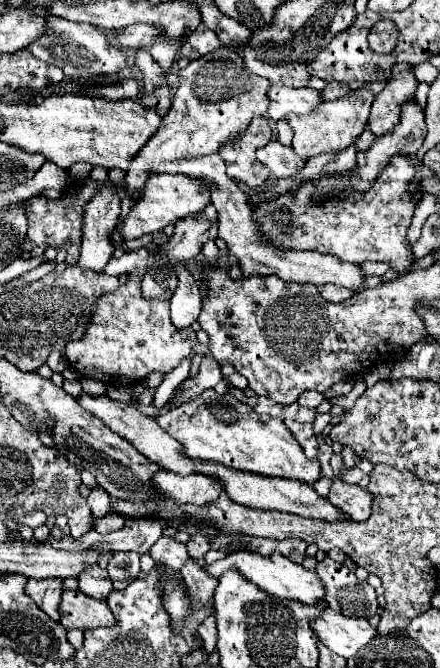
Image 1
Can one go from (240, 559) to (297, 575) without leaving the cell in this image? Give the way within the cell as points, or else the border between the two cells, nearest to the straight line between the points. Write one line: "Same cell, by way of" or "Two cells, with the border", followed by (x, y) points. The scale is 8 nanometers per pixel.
Same cell, by way of (267, 569)

